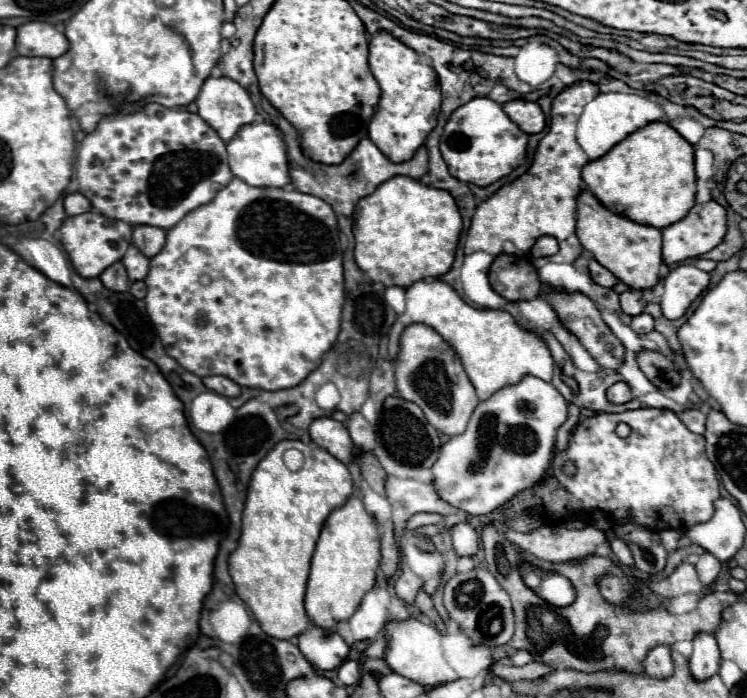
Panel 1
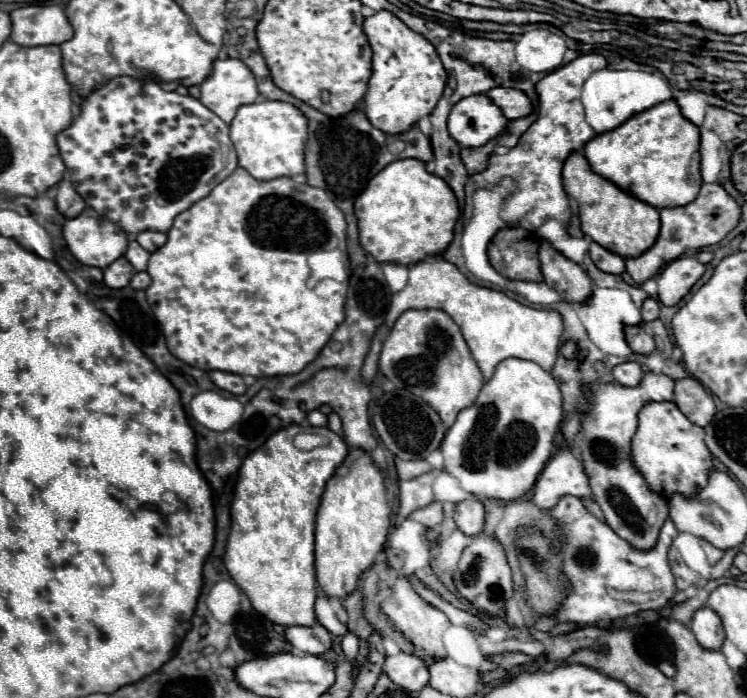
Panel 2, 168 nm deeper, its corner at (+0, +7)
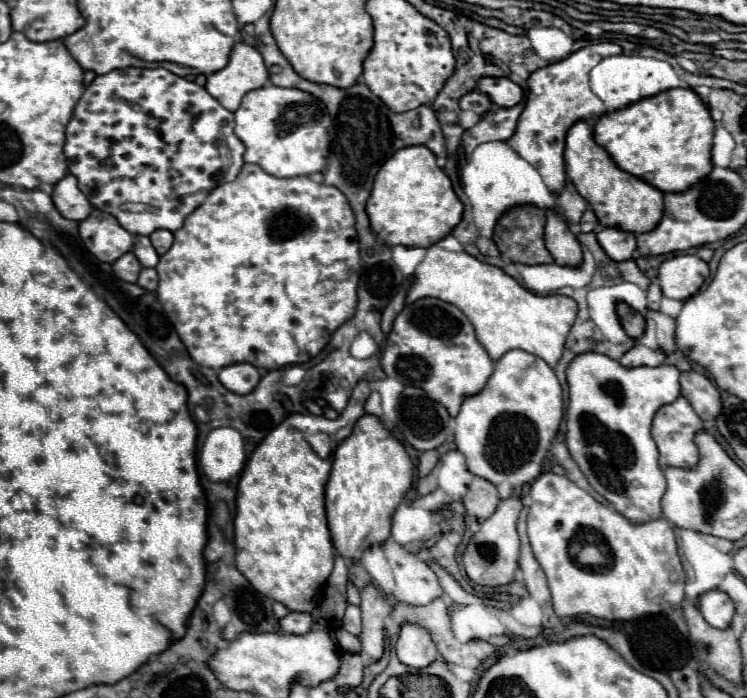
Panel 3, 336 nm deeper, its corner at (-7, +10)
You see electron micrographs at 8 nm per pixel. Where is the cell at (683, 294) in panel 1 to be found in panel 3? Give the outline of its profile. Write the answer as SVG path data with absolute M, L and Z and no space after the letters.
M675 254L659 264L657 278L663 294L673 300L693 296L709 276L709 266L695 254Z

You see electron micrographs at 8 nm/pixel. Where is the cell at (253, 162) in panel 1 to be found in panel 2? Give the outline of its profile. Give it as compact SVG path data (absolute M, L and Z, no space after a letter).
M258 101L242 105L230 125L230 139L234 143L238 165L244 167L254 179L296 177L304 173L304 145L308 137L306 117L288 103L282 101Z

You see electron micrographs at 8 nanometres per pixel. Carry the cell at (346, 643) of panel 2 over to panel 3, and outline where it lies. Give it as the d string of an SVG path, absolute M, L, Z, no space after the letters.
M349 604L347 610L345 610L345 618L343 618L343 624L341 624L341 626L343 626L347 632L359 636L359 630L361 630L361 608Z

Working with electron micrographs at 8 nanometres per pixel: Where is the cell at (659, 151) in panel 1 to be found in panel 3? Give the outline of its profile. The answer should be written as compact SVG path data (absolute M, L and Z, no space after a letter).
M671 88L661 94L633 102L621 110L605 112L593 128L597 144L601 144L609 152L609 156L615 160L615 164L621 170L649 182L661 192L687 190L687 186L693 186L695 182L699 182L699 178L703 178L703 174L711 172L713 132L715 132L715 122L709 114L707 104L691 88Z

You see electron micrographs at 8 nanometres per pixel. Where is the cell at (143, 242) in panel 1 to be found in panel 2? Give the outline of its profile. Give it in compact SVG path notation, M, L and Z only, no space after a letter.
M142 231L136 235L136 241L146 249L146 251L156 251L158 247L162 247L166 243L166 233L160 231Z

